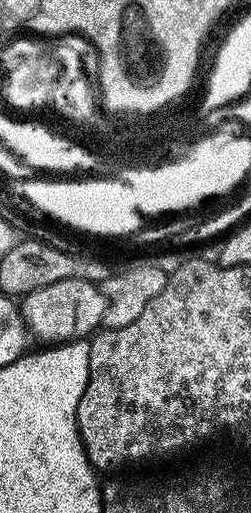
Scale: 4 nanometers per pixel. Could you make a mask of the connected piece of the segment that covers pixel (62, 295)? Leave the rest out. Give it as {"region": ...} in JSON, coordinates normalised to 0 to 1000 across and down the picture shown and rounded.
{"region":[[[315,540],[239,544],[239,552],[191,552],[191,559],[159,559],[143,567],[104,573],[84,581],[80,604],[88,624],[108,643],[135,649],[167,669],[259,669],[299,655],[295,649],[323,634],[359,626],[355,610],[378,610],[398,622],[422,618],[430,579],[406,571],[386,554],[339,548]]]}

